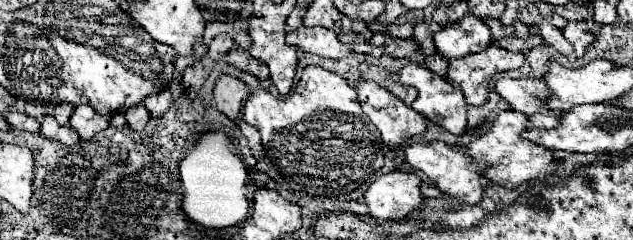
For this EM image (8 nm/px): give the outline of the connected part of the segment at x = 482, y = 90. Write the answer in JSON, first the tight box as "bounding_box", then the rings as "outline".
{"bounding_box":[448,45,526,107],"outline":[[[490,45],[472,57],[450,61],[448,79],[462,89],[468,105],[480,107],[488,101],[490,81],[494,75],[510,69],[520,69],[524,59],[526,57],[522,53],[512,53],[498,45]]]}

